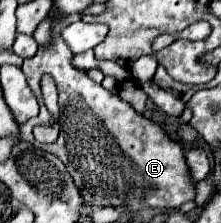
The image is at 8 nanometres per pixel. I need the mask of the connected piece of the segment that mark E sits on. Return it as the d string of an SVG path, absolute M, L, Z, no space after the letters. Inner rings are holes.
M52 29L50 31L50 43L40 45L38 53L32 59L24 59L24 75L38 97L38 83L44 73L52 75L58 93L60 93L60 107L62 107L62 131L58 141L50 145L42 145L44 151L50 151L58 155L72 175L74 183L82 191L84 201L90 201L92 205L104 207L104 205L128 205L128 207L180 207L188 201L194 201L196 197L196 183L190 175L184 149L180 143L168 139L168 135L162 131L162 127L144 115L138 115L126 101L122 101L114 91L106 91L102 85L94 83L86 69L78 69L72 65L72 51L66 47L62 35Z

